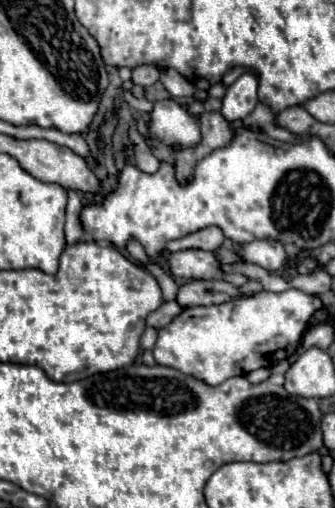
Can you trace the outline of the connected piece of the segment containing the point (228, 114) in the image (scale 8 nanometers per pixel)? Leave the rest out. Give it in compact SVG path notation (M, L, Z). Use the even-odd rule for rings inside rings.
M244 72L228 90L226 96L222 98L222 116L228 122L234 120L244 120L258 104L258 80L254 74Z

